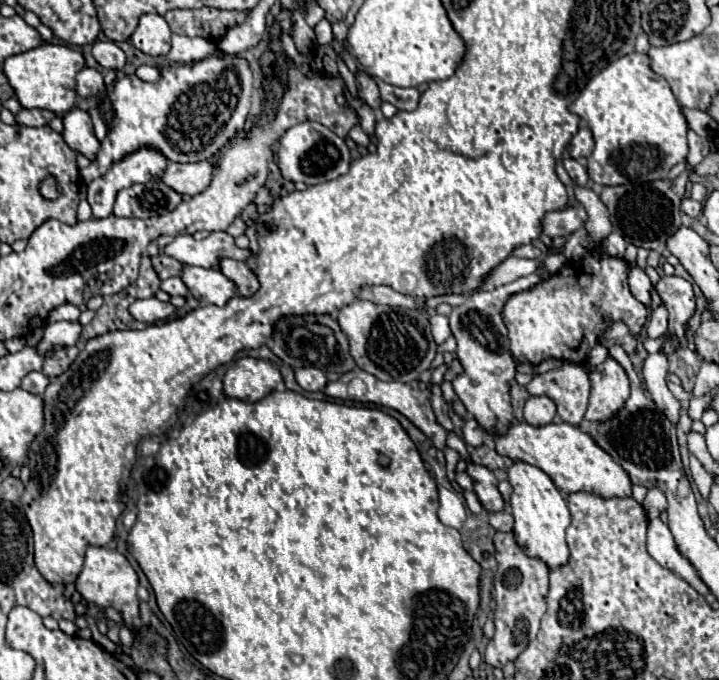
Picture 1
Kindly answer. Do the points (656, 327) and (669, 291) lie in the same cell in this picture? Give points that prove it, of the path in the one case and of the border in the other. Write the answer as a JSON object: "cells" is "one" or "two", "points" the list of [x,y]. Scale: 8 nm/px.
{"cells":"two","points":[[662,302],[664,302],[664,305],[666,306],[666,309],[669,313],[668,335]]}

